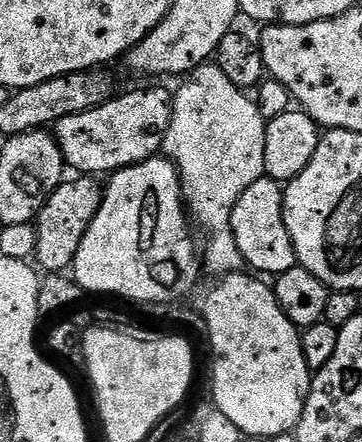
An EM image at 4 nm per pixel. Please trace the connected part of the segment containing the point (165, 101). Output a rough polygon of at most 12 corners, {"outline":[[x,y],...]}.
{"outline":[[139,89],[56,121],[64,162],[110,175],[162,150],[173,93]]}

